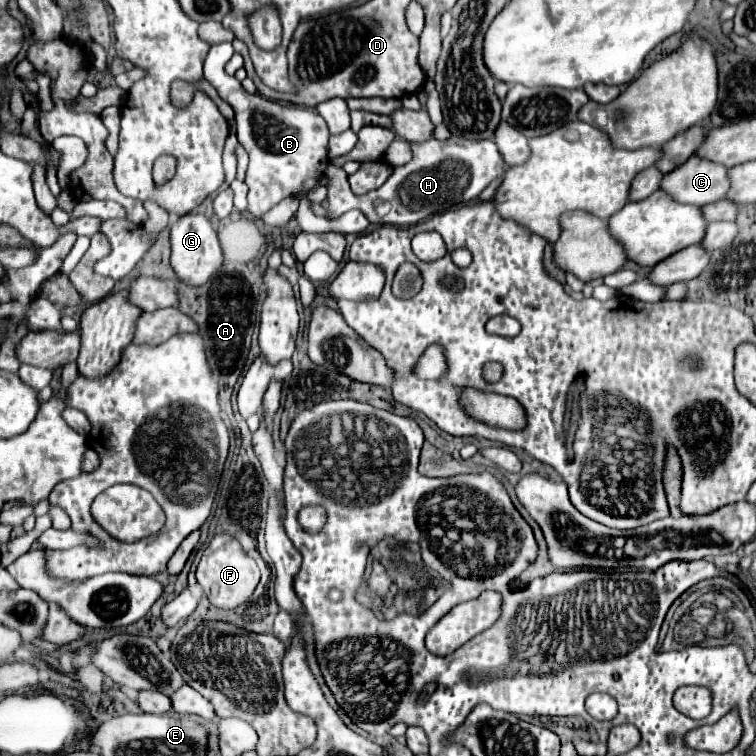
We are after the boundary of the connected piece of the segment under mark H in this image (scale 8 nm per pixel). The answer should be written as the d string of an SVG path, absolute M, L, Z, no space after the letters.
M429 139L425 143L413 143L413 159L407 165L397 167L379 189L355 195L349 189L347 173L337 165L327 163L327 219L337 219L351 209L359 209L377 225L415 225L435 213L475 201L493 179L505 173L503 165L505 161L493 141L461 143L461 139Z

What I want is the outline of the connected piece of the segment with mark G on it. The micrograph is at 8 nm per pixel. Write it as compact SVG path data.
M187 213L181 215L177 221L173 221L169 229L171 229L171 265L177 277L187 285L207 283L223 261L217 231L213 229L211 221L201 213Z

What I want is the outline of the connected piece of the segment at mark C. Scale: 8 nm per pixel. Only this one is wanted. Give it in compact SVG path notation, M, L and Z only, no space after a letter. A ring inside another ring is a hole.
M699 155L689 157L677 171L665 175L663 183L663 191L673 195L673 199L693 205L721 201L727 197L729 187L729 169Z

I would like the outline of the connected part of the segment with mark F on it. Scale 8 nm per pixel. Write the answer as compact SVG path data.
M217 533L209 541L209 545L203 551L203 557L197 565L197 581L201 583L209 601L215 607L235 609L237 605L245 603L251 597L251 593L255 591L255 587L259 583L259 567L249 555L245 555L241 543L235 537L231 537L227 533Z

